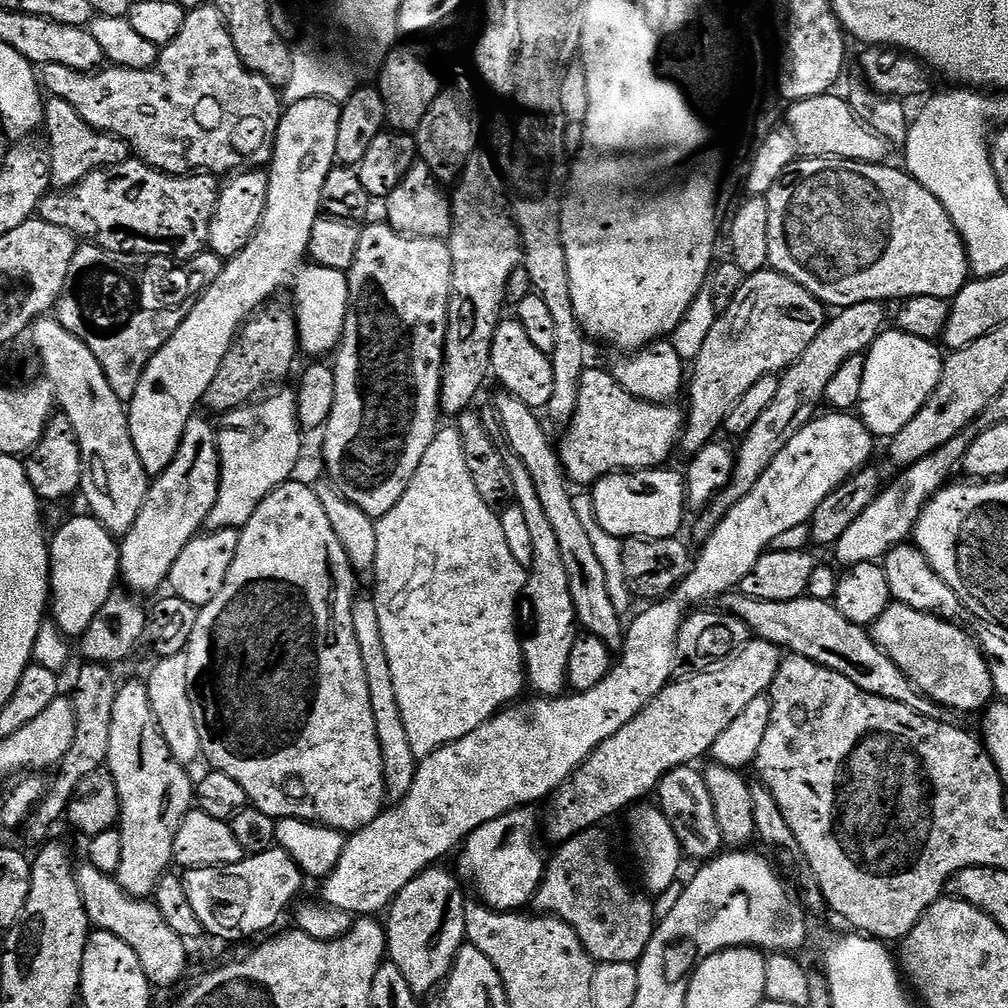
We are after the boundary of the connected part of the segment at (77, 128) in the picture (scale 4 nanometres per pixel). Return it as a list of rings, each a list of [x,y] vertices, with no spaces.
[[[52,98],[44,106],[43,131],[46,133],[48,142],[48,165],[52,171],[52,188],[56,190],[67,190],[76,184],[81,184],[90,173],[98,172],[101,168],[107,168],[110,164],[120,164],[129,159],[130,149],[125,140],[119,140],[117,136],[109,136],[107,132],[99,132],[89,126],[86,121],[80,117],[78,110],[70,106],[70,102]]]

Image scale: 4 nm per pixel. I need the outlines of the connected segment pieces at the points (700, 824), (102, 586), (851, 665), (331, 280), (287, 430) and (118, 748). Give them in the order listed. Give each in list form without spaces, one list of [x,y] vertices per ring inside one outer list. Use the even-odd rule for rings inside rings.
[[[699,767],[675,768],[666,774],[658,789],[659,796],[659,810],[670,822],[685,857],[693,856],[699,862],[707,862],[721,855],[725,842],[714,812],[714,798],[710,796],[703,771]]]
[[[83,515],[66,521],[57,530],[56,537],[51,537],[48,545],[50,616],[66,638],[79,638],[86,634],[86,630],[90,630],[94,614],[98,614],[106,600],[117,591],[120,580],[120,546],[117,537],[106,531],[92,515]]]
[[[733,590],[719,597],[718,608],[741,620],[755,639],[775,644],[793,656],[810,658],[842,674],[842,678],[850,678],[850,682],[854,682],[854,686],[866,694],[898,702],[927,720],[945,719],[946,709],[919,692],[910,678],[906,678],[906,674],[902,674],[895,662],[873,642],[871,631],[863,624],[850,622],[850,618],[845,618],[831,600],[820,601],[805,594],[790,602],[766,602],[762,598],[750,598],[745,592]]]
[[[303,100],[298,104],[288,104],[283,109],[276,131],[272,163],[267,169],[266,210],[256,237],[238,255],[225,263],[222,274],[218,274],[209,288],[199,293],[197,300],[200,301],[192,309],[187,309],[183,322],[178,330],[174,330],[170,342],[166,342],[166,346],[162,346],[162,350],[158,350],[154,358],[150,358],[138,382],[138,390],[134,390],[134,398],[127,401],[130,438],[134,438],[134,450],[138,450],[138,458],[142,458],[142,466],[148,471],[149,477],[161,476],[166,466],[174,462],[178,446],[182,442],[182,434],[188,428],[188,421],[197,415],[198,405],[203,401],[206,390],[210,390],[210,382],[214,382],[218,366],[222,366],[222,358],[226,358],[240,329],[271,301],[268,299],[275,292],[292,288],[291,307],[296,317],[299,351],[303,355],[305,352],[312,356],[308,358],[324,358],[327,352],[328,355],[335,353],[346,322],[348,277],[338,270],[315,267],[306,257],[310,246],[310,230],[314,230],[314,222],[322,216],[322,186],[326,186],[326,178],[336,164],[339,117],[340,108],[331,101]]]
[[[276,390],[233,412],[223,413],[228,425],[216,434],[220,455],[220,485],[218,502],[210,510],[207,527],[238,528],[246,526],[254,518],[254,510],[275,488],[293,479],[296,463],[300,460],[300,436],[302,429],[296,417],[295,391]],[[268,396],[268,397],[267,397]],[[265,399],[265,400],[264,400]]]
[[[132,680],[116,689],[106,770],[114,778],[120,800],[118,831],[122,838],[122,862],[114,879],[126,895],[147,900],[155,893],[160,879],[169,875],[178,826],[182,826],[194,808],[194,780],[188,777],[189,769],[170,754],[166,738],[162,738],[150,706],[147,683]]]

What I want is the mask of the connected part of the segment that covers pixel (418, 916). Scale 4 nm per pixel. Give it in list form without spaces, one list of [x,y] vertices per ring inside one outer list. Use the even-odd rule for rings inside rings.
[[[444,866],[427,868],[398,893],[386,912],[386,917],[388,916],[388,920],[386,919],[387,959],[394,966],[398,966],[398,970],[402,970],[402,974],[406,978],[406,986],[410,986],[410,990],[417,998],[425,998],[424,996],[428,995],[431,997],[443,985],[454,966],[458,950],[463,948],[466,943],[468,934],[466,899],[464,900],[464,892],[460,889],[461,881],[455,875],[453,876],[444,869]]]

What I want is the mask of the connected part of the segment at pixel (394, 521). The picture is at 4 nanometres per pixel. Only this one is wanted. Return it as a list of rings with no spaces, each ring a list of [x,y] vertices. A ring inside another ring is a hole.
[[[444,426],[437,431],[434,442],[430,442],[430,450],[426,450],[426,454],[422,458],[422,462],[418,466],[418,470],[406,490],[406,494],[402,494],[402,498],[398,498],[398,506],[394,506],[394,510],[390,510],[376,520],[376,529],[378,530],[378,558],[376,559],[376,570],[374,573],[374,580],[377,580],[374,599],[376,609],[378,610],[378,626],[382,626],[382,639],[386,645],[386,655],[388,655],[390,661],[390,674],[394,677],[394,695],[398,697],[398,707],[402,709],[402,722],[406,722],[406,734],[410,737],[410,750],[414,750],[417,758],[423,758],[429,756],[432,752],[437,752],[444,744],[453,744],[455,740],[466,738],[466,734],[478,730],[478,726],[482,726],[487,720],[491,720],[492,717],[505,706],[511,705],[513,701],[515,701],[512,699],[514,699],[520,691],[525,691],[526,673],[524,671],[524,651],[520,649],[522,636],[518,631],[518,624],[516,628],[516,599],[519,601],[524,591],[526,570],[522,566],[518,566],[518,561],[514,558],[514,554],[510,554],[506,537],[504,537],[502,531],[502,522],[500,521],[499,515],[492,512],[490,506],[486,506],[486,502],[482,502],[482,497],[480,497],[478,489],[474,486],[474,478],[470,478],[470,470],[466,466],[466,454],[462,454],[462,438],[458,434],[455,426],[448,426],[448,428]]]

